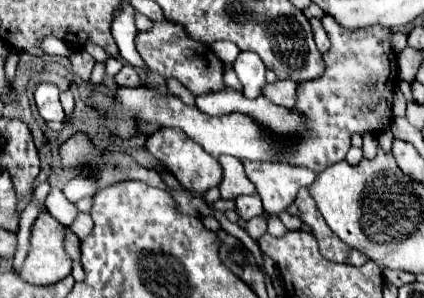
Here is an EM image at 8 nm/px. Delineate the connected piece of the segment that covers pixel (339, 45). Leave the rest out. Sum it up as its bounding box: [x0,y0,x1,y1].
[290,17,398,173]

